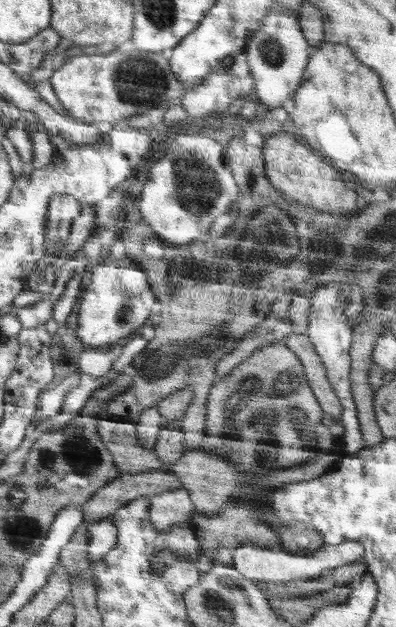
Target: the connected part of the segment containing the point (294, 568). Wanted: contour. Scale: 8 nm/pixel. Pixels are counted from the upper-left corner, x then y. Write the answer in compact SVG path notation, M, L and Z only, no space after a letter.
M347 540L340 545L323 545L318 552L312 554L290 554L282 552L280 548L262 548L256 544L247 544L238 546L234 550L233 558L236 571L242 576L256 580L276 580L276 582L288 582L288 580L308 580L325 575L332 569L338 569L342 566L356 562L364 556L364 547L357 541Z

